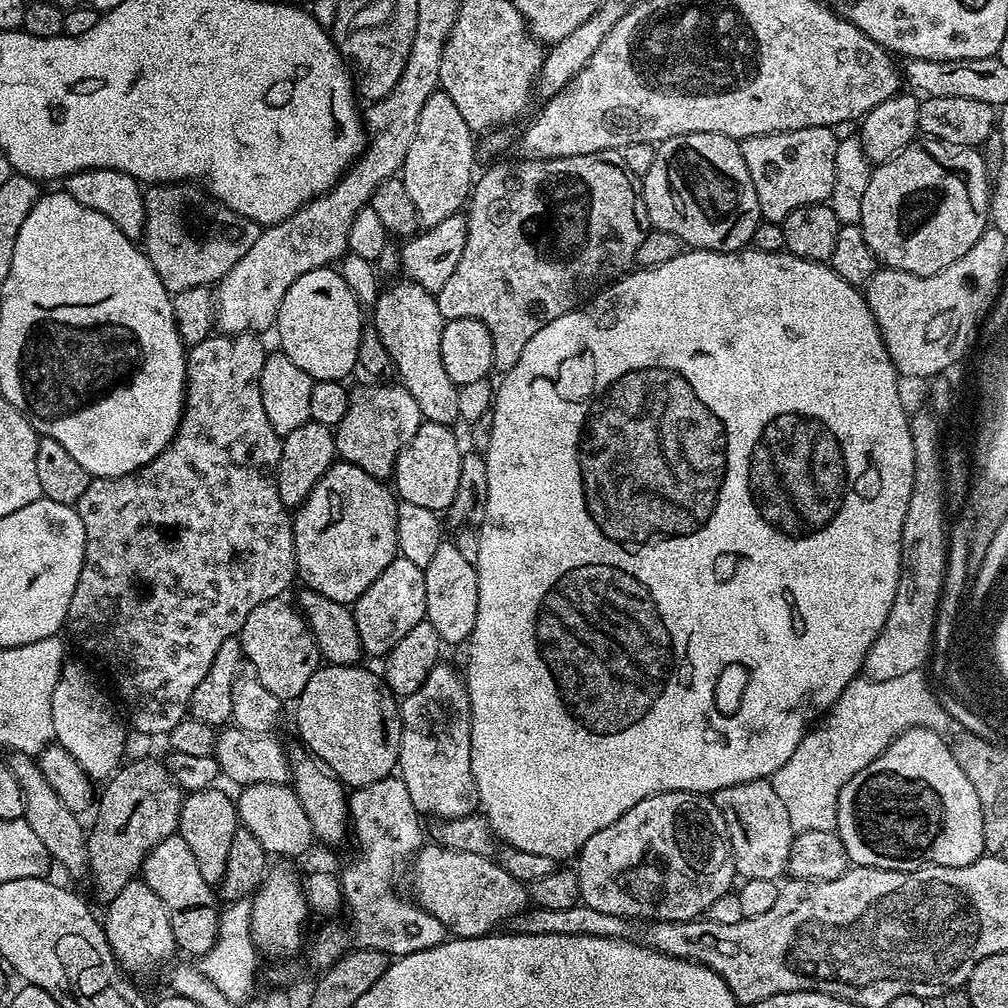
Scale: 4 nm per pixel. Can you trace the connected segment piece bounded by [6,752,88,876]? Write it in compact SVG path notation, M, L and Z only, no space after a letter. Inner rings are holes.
M12 752L7 757L8 769L18 778L18 786L22 790L24 799L23 819L27 820L30 830L42 838L42 842L48 847L49 853L56 856L68 867L72 876L85 875L88 862L88 845L86 843L85 829L80 829L77 813L71 812L64 803L54 794L54 786L46 782L39 763L27 752Z

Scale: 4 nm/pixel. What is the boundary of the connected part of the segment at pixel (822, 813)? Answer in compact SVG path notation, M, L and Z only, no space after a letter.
M918 671L885 680L867 678L851 680L823 719L815 725L817 728L813 732L812 729L805 731L802 742L798 742L798 750L790 754L790 762L786 762L786 766L782 766L770 777L774 790L778 790L778 798L782 798L782 806L786 806L786 814L790 814L790 822L796 832L810 830L836 832L838 794L842 794L842 786L846 786L846 782L850 782L850 778L854 778L858 770L866 770L866 766L870 766L870 762L874 762L874 758L878 758L878 754L887 750L890 742L906 730L911 728L944 730L944 727L949 726L950 719L944 712L937 693L932 693L932 688L924 675L923 671Z

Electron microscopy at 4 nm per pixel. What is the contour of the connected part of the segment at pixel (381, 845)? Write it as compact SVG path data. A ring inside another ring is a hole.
M395 775L365 784L355 789L348 796L348 814L351 827L356 828L356 836L368 855L368 860L360 860L352 864L339 877L343 889L343 903L352 911L352 920L356 923L356 936L361 945L368 946L380 942L387 934L388 928L401 928L404 931L403 954L414 954L422 950L430 950L444 943L446 929L438 918L424 911L411 899L403 900L400 896L392 896L388 889L388 867L395 862L396 856L415 853L421 847L420 820L414 802L410 802L410 790L406 790L404 781Z

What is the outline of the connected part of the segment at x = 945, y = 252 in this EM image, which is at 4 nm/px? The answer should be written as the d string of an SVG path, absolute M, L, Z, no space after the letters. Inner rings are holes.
M917 138L913 140L911 144L907 144L894 158L890 158L884 164L875 165L875 167L871 169L866 194L863 195L859 225L862 234L866 234L866 242L870 242L870 250L874 250L877 261L879 261L881 265L889 268L897 268L898 270L909 272L915 276L938 274L942 270L946 270L946 266L958 262L958 258L962 258L962 254L966 254L966 250L970 250L970 246L974 246L974 242L978 242L978 238L985 230L985 217L984 220L980 217L980 212L976 209L976 204L972 201L972 196L968 191L971 190L972 183L974 183L979 176L987 177L988 175L988 165L985 164L983 155L981 155L976 148L958 148L955 144L944 144L941 140L931 138Z

